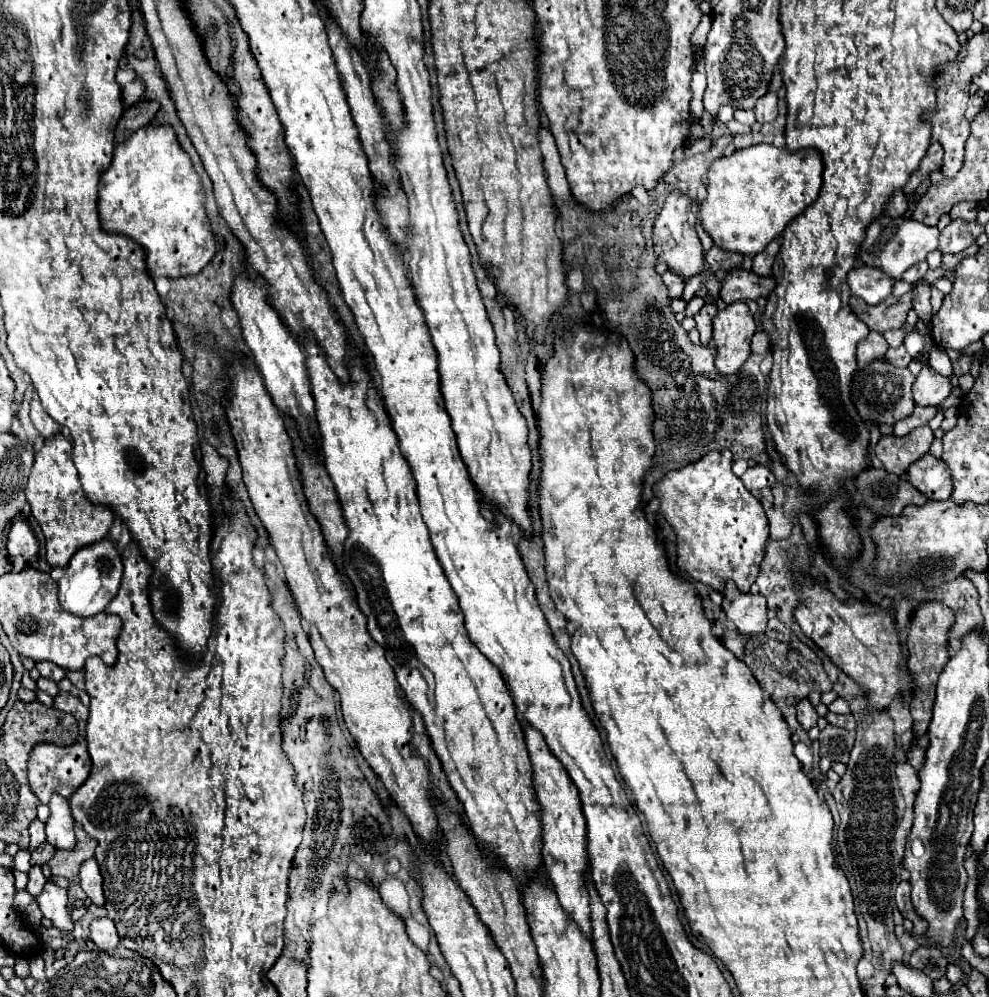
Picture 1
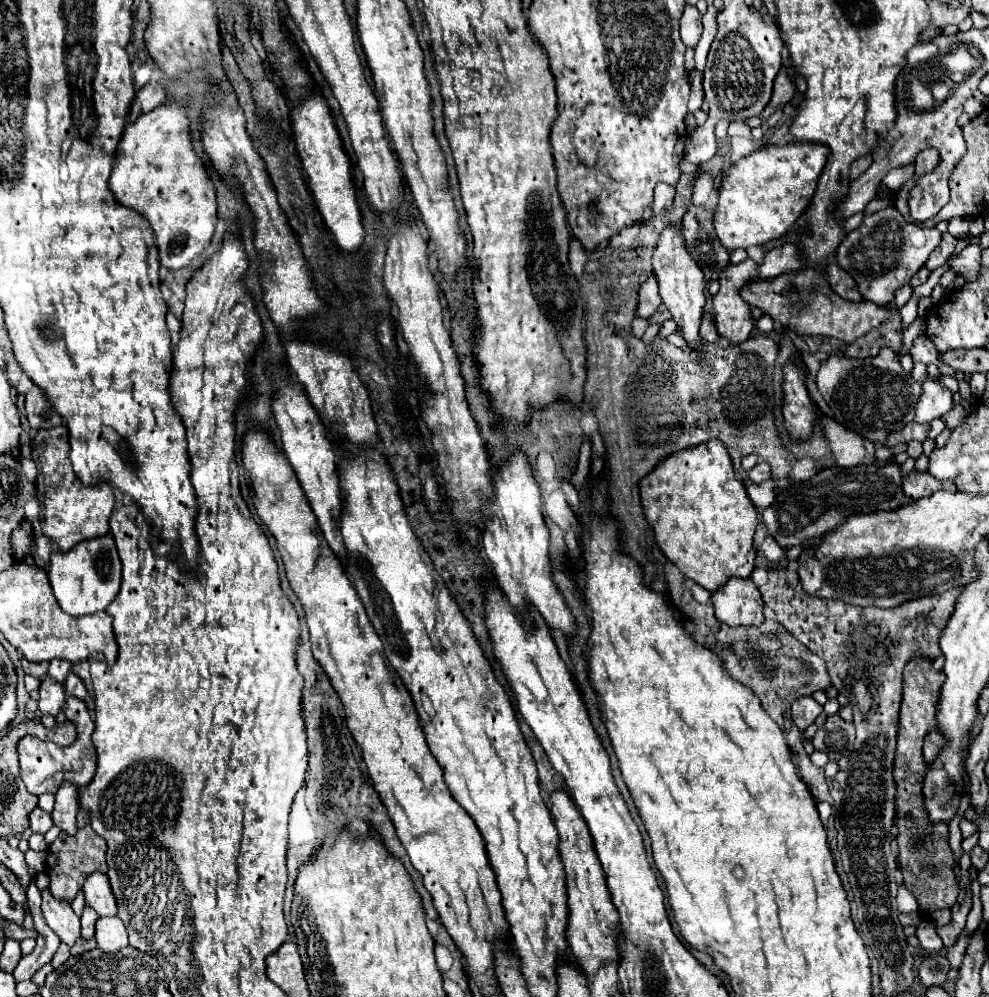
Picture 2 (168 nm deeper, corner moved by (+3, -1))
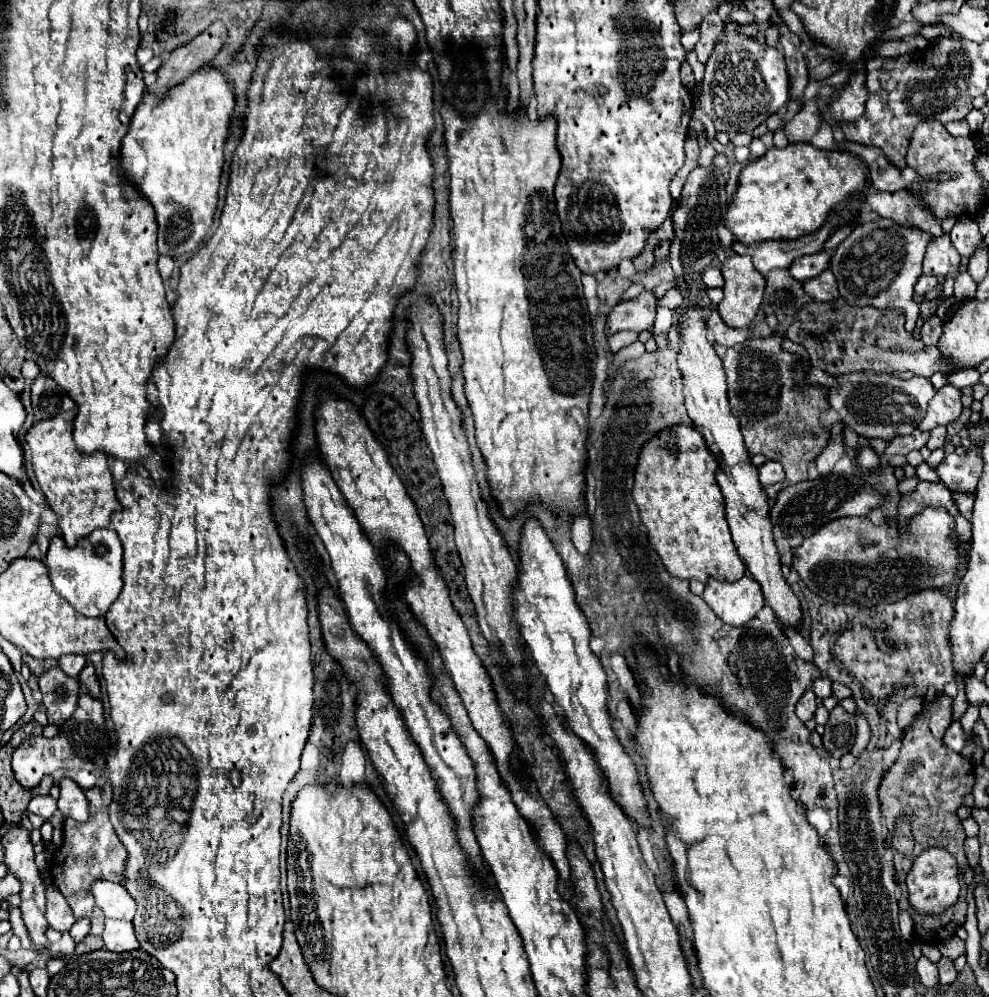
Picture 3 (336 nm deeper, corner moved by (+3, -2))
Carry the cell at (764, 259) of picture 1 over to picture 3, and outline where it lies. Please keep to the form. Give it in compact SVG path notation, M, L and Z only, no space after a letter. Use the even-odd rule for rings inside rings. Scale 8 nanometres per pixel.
M821 251L821 253L815 253L815 255L797 257L787 271L793 279L805 281L805 279L811 279L811 277L817 277L823 269L827 269L827 263L829 263L829 255L825 251Z

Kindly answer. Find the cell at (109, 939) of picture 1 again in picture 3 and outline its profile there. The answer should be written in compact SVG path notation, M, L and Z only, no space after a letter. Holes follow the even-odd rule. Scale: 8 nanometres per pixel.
M105 919L105 931L103 931L105 949L113 953L127 953L139 947L139 941L133 933L133 923L129 921L117 921L117 919Z

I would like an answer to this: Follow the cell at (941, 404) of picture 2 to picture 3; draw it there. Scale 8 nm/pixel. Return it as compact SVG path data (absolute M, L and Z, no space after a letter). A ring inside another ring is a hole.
M945 385L929 401L927 413L925 413L923 421L919 423L919 429L921 431L931 431L937 425L947 425L961 415L961 409L963 409L961 391L955 389L953 385Z

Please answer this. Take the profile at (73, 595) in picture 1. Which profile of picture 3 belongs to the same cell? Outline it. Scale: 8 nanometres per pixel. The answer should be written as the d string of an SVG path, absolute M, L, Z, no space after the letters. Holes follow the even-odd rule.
M95 529L91 535L79 539L75 547L67 547L65 541L59 535L55 535L51 539L45 563L55 591L63 599L67 599L77 613L85 617L103 617L121 593L123 547L113 529Z

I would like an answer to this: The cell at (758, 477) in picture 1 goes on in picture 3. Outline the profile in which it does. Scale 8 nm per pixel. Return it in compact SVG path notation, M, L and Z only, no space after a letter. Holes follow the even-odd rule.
M765 461L759 467L759 481L761 481L763 487L783 481L783 477L785 477L785 471L783 471L783 467L777 461Z

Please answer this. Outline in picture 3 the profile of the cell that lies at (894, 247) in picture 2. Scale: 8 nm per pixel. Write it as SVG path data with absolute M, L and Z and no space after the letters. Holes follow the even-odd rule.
M875 219L861 223L837 247L831 257L831 271L837 277L841 297L851 305L873 305L879 309L897 307L905 311L905 329L913 333L919 317L919 305L913 303L913 285L921 275L921 261L933 235L917 227L899 225L893 219Z

